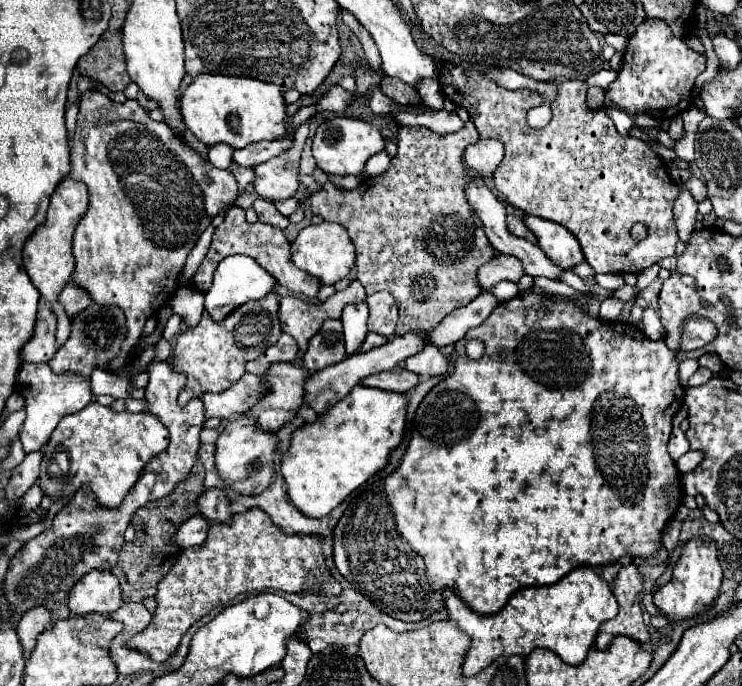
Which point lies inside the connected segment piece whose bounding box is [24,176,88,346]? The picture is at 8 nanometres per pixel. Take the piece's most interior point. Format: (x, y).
(48, 257)

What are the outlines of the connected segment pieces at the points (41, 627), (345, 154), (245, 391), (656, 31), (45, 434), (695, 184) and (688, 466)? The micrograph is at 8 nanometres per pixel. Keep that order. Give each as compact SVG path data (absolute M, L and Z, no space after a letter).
M36 606L22 614L22 618L16 624L16 632L26 654L32 652L32 648L36 646L38 634L42 634L50 626L50 622L52 622L52 614L46 606Z
M332 118L318 126L316 136L312 140L312 154L316 158L316 164L326 174L334 176L346 176L346 174L362 174L362 168L366 160L384 150L384 138L380 130L372 122L356 120L356 118Z
M244 374L236 384L232 384L232 388L224 390L224 392L202 394L200 400L204 402L206 418L216 416L216 418L228 420L238 414L244 414L246 408L252 406L252 402L262 398L262 394L264 394L262 382L264 382L262 376Z
M646 18L638 30L628 38L622 68L616 82L606 88L606 96L614 106L638 114L660 112L666 118L672 118L684 112L692 104L692 86L698 74L706 70L706 56L694 52L686 42L672 34L668 24L658 18Z
M24 362L20 366L14 390L16 390L16 394L20 394L26 400L26 414L28 416L26 416L26 422L24 422L22 432L20 432L24 452L40 450L48 442L56 424L64 416L68 416L68 414L84 408L84 404L92 402L92 388L90 388L88 376L82 376L82 374L76 374L76 372L56 374L56 372L52 372L52 368L48 364L28 364L28 362Z
M690 178L688 182L684 182L684 186L692 192L692 196L696 196L696 200L704 200L706 198L706 184L698 178Z
M690 450L690 452L686 452L686 454L676 462L676 468L680 470L680 474L684 474L684 472L696 468L696 464L700 464L700 460L702 460L702 452Z

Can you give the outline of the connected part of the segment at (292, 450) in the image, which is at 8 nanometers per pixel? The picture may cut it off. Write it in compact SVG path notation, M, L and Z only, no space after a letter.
M356 386L312 424L294 430L288 450L282 452L282 476L290 502L308 518L330 514L350 492L386 466L390 450L404 434L406 404L404 394Z

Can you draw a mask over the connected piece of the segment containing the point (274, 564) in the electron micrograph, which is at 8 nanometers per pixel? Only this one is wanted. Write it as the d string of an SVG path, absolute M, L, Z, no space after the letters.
M250 508L244 514L232 516L228 524L212 524L204 544L182 550L176 564L158 584L158 594L154 596L158 606L152 622L132 636L126 646L162 662L176 652L184 632L202 616L230 602L236 594L264 588L320 596L340 594L340 584L320 556L318 536L288 536L268 520L264 510Z

